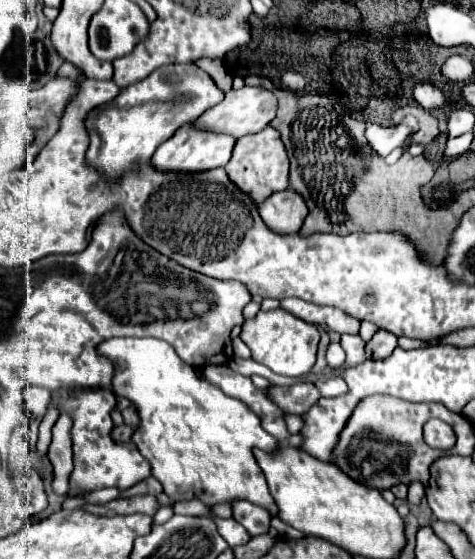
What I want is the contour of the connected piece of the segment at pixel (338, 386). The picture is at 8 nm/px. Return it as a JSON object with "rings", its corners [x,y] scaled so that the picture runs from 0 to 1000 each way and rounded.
{"rings":[[[718,674],[714,678],[693,678],[684,685],[672,685],[667,692],[672,692],[680,710],[714,710],[714,707],[731,703],[731,685]]]}

